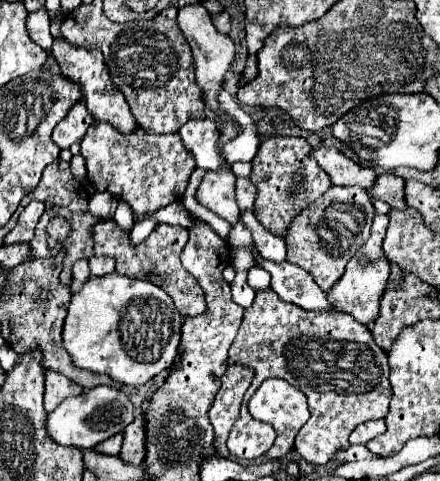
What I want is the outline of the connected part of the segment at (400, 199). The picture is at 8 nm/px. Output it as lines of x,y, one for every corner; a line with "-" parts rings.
382,173
376,179
374,185
374,197
386,201
392,209
406,209
406,197
404,197
404,179
402,177
394,177
392,173

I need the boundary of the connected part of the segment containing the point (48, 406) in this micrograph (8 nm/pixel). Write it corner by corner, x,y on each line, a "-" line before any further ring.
48,371
46,373
46,391
44,391
44,409
50,413
50,411
54,411
54,407
58,407
58,403
62,403
62,399
80,395
82,391
84,389
80,385
76,385
62,373

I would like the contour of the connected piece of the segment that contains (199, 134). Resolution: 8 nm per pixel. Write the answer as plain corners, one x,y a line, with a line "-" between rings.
192,119
178,131
184,147
194,155
196,165
202,169
218,169
222,155
216,151
218,125
212,119

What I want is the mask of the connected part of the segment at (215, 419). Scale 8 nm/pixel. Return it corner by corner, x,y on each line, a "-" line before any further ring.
230,365
228,371
222,375
222,387
216,393
214,405
208,411
210,423
214,427
214,445
218,455
222,455
224,459
234,459
236,457
230,455
228,447
226,447
226,435
230,433
232,423
238,419
240,413
240,405
242,405
242,397
246,393
246,387
250,387
250,375
252,371
242,367
242,365

